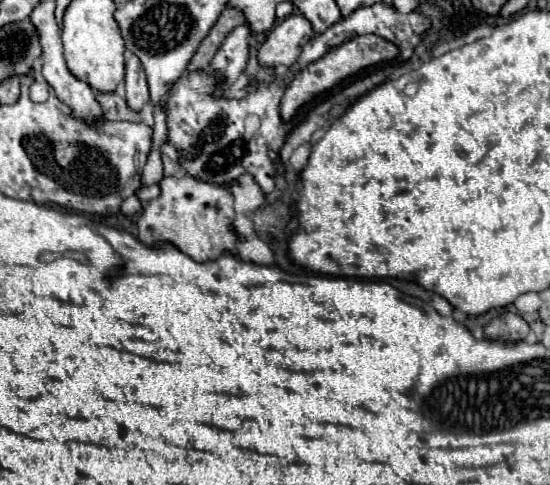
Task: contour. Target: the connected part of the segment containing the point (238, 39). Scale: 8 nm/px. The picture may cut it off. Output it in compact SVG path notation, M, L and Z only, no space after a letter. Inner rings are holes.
M242 23L240 27L236 27L236 31L232 31L232 35L228 35L224 47L220 47L220 51L216 53L216 59L212 59L212 71L224 71L224 79L228 79L228 85L232 85L246 69L252 37L254 35L250 25Z

